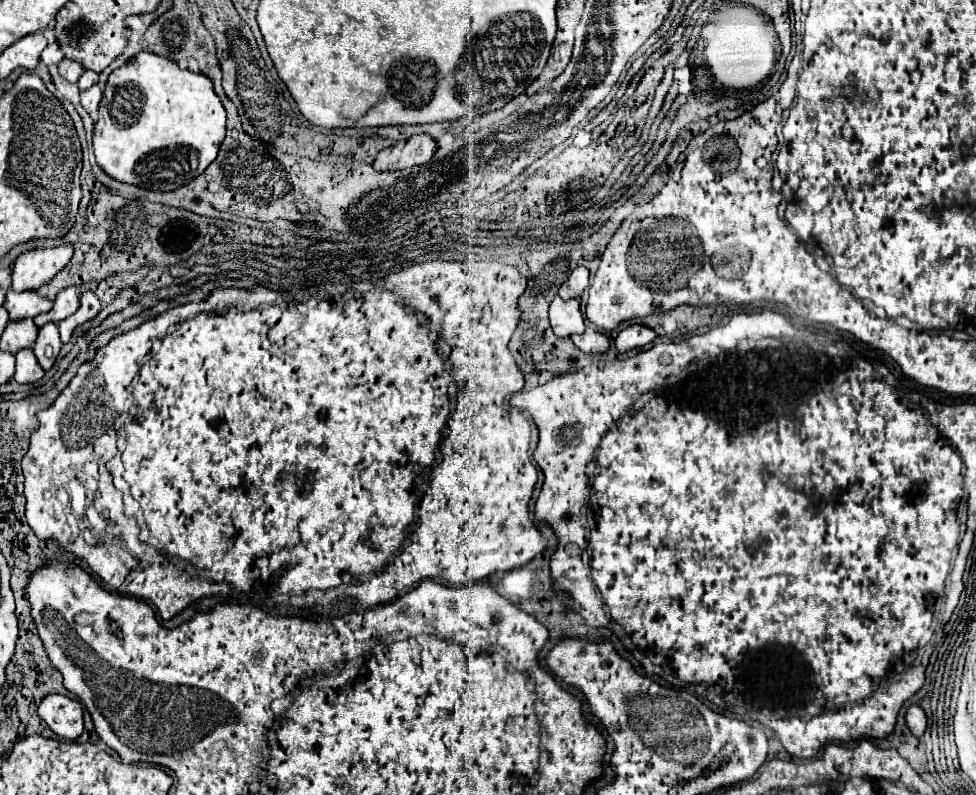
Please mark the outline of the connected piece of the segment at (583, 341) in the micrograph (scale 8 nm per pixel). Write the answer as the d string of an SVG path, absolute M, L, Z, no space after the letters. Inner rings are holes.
M587 328L583 334L573 334L571 340L583 352L605 352L609 348L609 338L591 328Z

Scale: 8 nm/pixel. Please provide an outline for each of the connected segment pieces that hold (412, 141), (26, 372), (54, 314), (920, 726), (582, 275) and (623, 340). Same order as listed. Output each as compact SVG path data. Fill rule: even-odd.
M413 134L411 138L383 148L373 166L377 170L403 170L429 162L437 152L437 140L429 134Z
M23 350L23 352L17 352L17 370L15 370L15 376L13 380L19 382L19 384L29 384L29 382L37 382L41 380L45 374L45 370L39 366L33 350Z
M67 286L55 296L55 304L49 312L43 312L35 316L35 324L41 328L47 322L59 322L67 316L71 316L79 308L79 288L77 286Z
M911 704L907 708L907 714L905 714L905 720L907 720L907 726L911 728L911 732L921 738L923 732L925 732L925 712L919 704Z
M577 266L575 270L571 270L569 278L561 284L559 296L561 298L579 298L581 292L587 288L587 282L589 282L589 270L585 266Z
M629 324L615 338L615 346L619 352L627 352L627 350L633 350L639 346L647 346L655 338L657 338L657 334L651 328L647 328L643 324Z

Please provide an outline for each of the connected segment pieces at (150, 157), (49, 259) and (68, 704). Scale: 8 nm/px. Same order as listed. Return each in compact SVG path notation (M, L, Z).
M141 50L127 64L109 74L93 130L93 152L97 164L115 180L149 190L171 192L203 174L203 170L217 158L225 138L225 122L227 112L213 90L211 78L201 72L179 68L171 58Z
M73 244L55 246L55 248L37 248L23 252L13 266L13 290L37 290L41 284L47 284L53 274L63 270L73 256Z
M49 694L39 704L39 716L65 740L75 740L83 732L83 704L63 694Z

